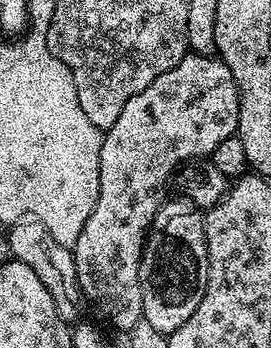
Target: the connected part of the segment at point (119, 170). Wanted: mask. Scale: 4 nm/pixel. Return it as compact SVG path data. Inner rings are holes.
M187 52L180 64L156 76L156 80L152 80L144 92L136 92L136 96L124 104L124 112L120 112L116 124L109 126L103 133L98 199L92 208L92 216L88 216L88 224L84 224L84 232L80 232L80 240L76 240L72 249L79 291L85 301L87 298L116 329L128 332L137 322L143 321L142 293L138 283L142 248L146 245L150 225L167 197L166 186L168 190L179 166L209 159L223 140L237 135L239 112L236 80L228 64L224 64L217 56Z

